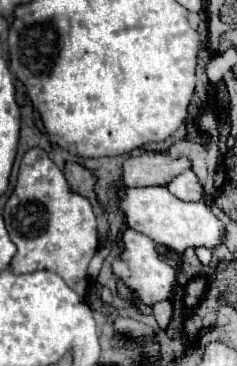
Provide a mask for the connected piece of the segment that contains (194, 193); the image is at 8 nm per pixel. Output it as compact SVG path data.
M191 169L177 175L165 187L169 189L169 193L173 193L181 201L201 201L203 199L203 187L199 185L199 181Z

